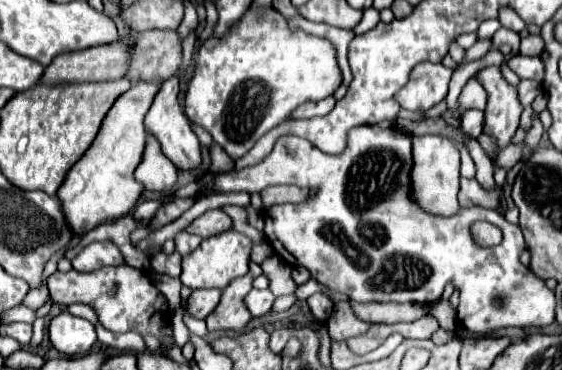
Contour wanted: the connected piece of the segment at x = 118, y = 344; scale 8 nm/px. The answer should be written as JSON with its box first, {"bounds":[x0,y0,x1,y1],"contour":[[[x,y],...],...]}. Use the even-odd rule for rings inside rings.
{"bounds":[97,326,147,354],"contour":[[[97,326],[97,338],[107,348],[113,348],[117,352],[131,352],[131,354],[143,354],[147,350],[143,338],[139,334],[111,334],[103,326]]]}

